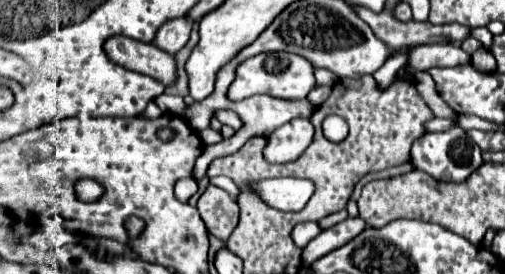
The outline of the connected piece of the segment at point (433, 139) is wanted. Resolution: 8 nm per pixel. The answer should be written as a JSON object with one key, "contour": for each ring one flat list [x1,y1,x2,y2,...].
{"contour":[[454,115,452,121,454,121,454,127,450,127,448,131,424,133,422,137,418,137,418,141,414,141,410,151,410,163,416,169,426,171,438,181,462,181,482,165,480,147,474,147,466,129,458,125,458,115]]}

